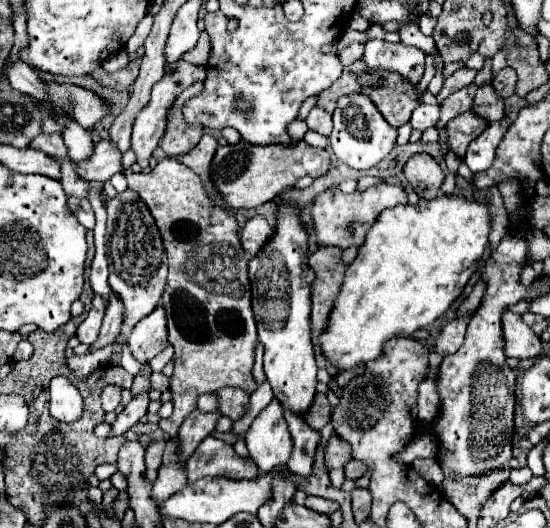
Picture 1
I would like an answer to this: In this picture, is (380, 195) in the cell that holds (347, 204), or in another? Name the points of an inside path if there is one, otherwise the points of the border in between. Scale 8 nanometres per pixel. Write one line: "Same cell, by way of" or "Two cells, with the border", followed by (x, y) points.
Same cell, by way of (372, 199)

